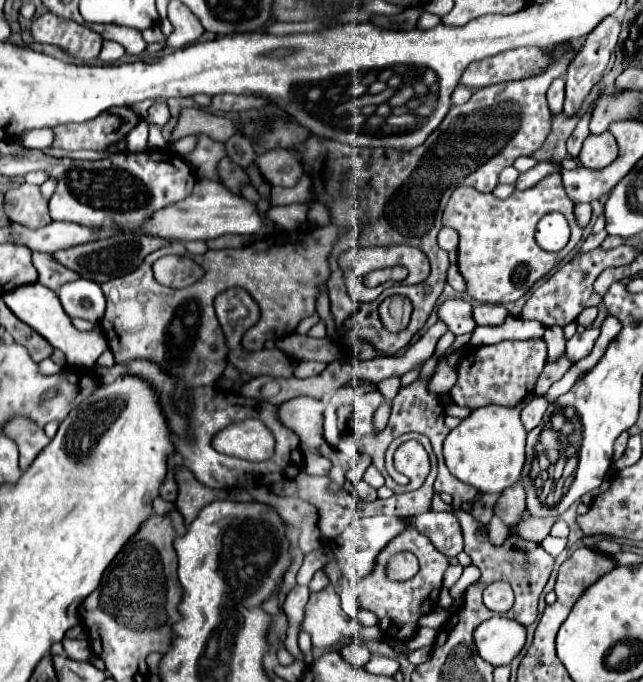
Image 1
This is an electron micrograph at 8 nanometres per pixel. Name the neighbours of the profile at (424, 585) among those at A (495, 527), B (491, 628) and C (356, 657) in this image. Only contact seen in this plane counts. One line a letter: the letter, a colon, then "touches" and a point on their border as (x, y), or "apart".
A: apart
B: apart
C: apart

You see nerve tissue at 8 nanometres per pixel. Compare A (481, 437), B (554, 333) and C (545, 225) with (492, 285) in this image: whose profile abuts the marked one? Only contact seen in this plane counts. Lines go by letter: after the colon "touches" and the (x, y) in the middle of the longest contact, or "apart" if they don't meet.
A: apart
B: apart
C: touches (535, 230)

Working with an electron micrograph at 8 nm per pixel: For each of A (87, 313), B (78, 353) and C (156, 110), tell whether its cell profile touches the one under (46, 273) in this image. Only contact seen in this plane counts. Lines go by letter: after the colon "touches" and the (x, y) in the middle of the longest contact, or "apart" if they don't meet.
A: touches (66, 283)
B: touches (47, 287)
C: apart

